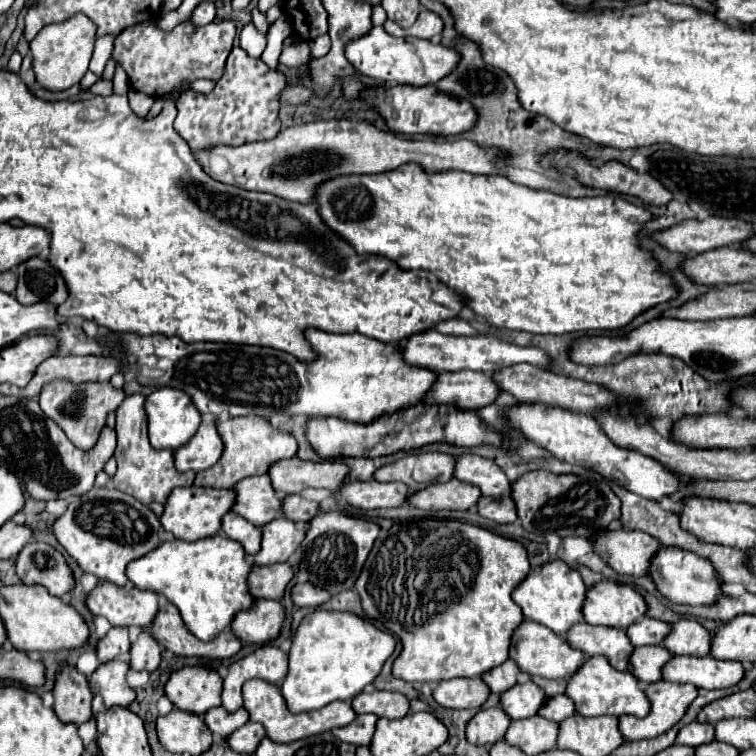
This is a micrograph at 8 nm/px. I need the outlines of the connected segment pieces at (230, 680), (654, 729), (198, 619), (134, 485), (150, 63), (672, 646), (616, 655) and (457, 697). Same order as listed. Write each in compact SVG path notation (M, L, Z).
M265 644L249 656L233 662L223 680L223 708L237 710L243 706L241 686L251 678L261 678L271 684L281 684L287 670L287 654L273 644Z
M659 680L645 686L645 696L649 698L651 704L651 712L645 718L635 716L619 718L619 730L625 740L655 738L669 730L685 714L687 706L697 696L697 688Z
M217 534L197 542L185 542L179 538L161 542L155 550L129 562L127 578L135 588L163 594L179 608L187 630L199 640L209 640L225 630L239 610L247 610L253 604L253 596L247 590L249 570L251 566L245 562L241 544Z
M143 394L127 396L121 406L115 410L115 432L117 432L117 472L113 476L113 486L125 494L131 494L143 504L159 502L165 504L171 488L177 486L191 486L195 474L193 472L179 472L173 466L173 450L153 450L149 446L147 430L145 430L145 410L143 410Z
M227 20L211 22L201 28L183 22L171 32L161 32L153 22L141 22L137 26L129 26L115 38L111 58L127 72L131 88L147 96L161 98L183 82L193 82L197 78L217 82L225 72L225 60L233 48L233 38L235 24Z
M679 620L671 624L663 646L671 654L687 654L687 656L705 656L711 646L711 634L695 620Z
M587 622L575 624L567 632L567 642L569 646L581 650L585 656L603 654L615 670L627 670L627 662L633 652L625 630L591 626Z
M453 678L449 682L437 682L433 698L443 708L479 708L489 696L489 688L481 678Z

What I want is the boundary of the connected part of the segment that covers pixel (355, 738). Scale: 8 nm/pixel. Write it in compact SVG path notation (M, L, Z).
M357 714L351 724L335 728L333 734L341 742L349 742L355 746L369 746L373 730L375 730L375 722L377 722L375 714Z

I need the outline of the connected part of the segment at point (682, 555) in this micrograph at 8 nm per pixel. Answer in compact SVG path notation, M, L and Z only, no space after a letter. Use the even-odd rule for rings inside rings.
M659 546L657 554L651 560L649 576L655 582L657 590L673 604L689 604L689 606L713 604L721 596L721 580L717 578L717 572L713 570L711 562L683 548Z

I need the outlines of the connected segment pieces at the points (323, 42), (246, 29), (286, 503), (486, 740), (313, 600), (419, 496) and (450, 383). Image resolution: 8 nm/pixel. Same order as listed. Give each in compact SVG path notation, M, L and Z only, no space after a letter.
M325 34L325 36L319 36L319 38L315 38L313 42L309 42L309 48L311 48L311 56L313 56L313 58L325 56L325 54L329 52L329 46L331 46L329 34Z
M249 22L249 24L243 26L239 42L241 42L241 48L243 48L249 56L253 56L253 58L259 58L259 56L263 54L265 46L267 46L265 36L257 32L257 28L253 26L253 22Z
M289 494L283 498L283 516L287 520L301 520L301 522L309 522L309 518L313 518L317 514L317 502L305 500L299 494Z
M501 708L479 710L467 722L467 742L469 744L495 744L503 738L511 718Z
M303 582L303 584L295 584L291 588L291 600L295 606L309 606L309 608L319 608L323 602L327 602L331 598L329 592L315 588L311 582Z
M457 478L449 482L433 482L423 490L413 492L407 504L421 510L467 510L477 504L481 490Z
M461 370L437 374L437 380L425 394L425 400L435 404L451 404L463 410L477 410L491 404L497 394L499 388L493 384L491 374Z

